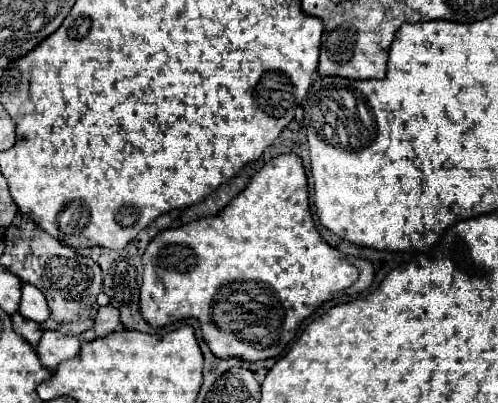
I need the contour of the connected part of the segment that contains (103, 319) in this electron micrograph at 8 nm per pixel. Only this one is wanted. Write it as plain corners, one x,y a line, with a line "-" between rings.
112,305
100,307
98,315
96,315
96,321
94,321
96,335
106,337
108,333
114,333
118,329
120,329
120,313

